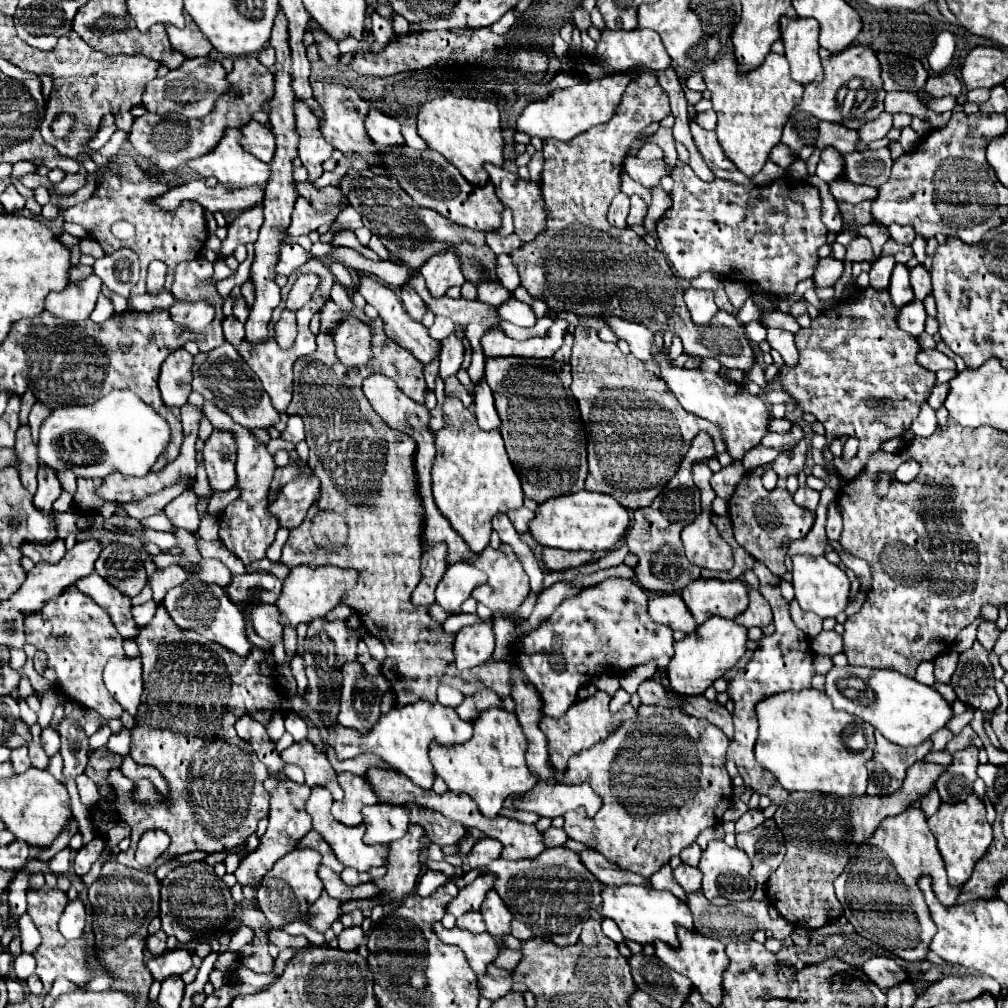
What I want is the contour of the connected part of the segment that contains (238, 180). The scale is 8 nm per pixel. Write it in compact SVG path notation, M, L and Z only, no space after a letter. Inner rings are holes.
M227 129L221 145L197 161L189 161L189 167L201 177L215 177L219 183L229 187L261 187L265 189L271 177L269 165L257 161L241 145L241 131Z

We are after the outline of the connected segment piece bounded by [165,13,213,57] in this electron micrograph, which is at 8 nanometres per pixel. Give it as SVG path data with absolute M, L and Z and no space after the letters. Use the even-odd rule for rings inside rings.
M185 13L187 25L183 29L177 29L175 25L165 25L169 41L173 49L185 53L187 57L205 57L211 53L213 45L209 45L209 39L197 29L197 25L191 21L191 17Z

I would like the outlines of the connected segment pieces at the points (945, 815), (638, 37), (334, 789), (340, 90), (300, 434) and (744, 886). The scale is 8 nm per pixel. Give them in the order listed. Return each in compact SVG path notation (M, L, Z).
M971 795L967 801L959 803L941 803L935 815L929 817L929 829L937 839L937 847L945 861L949 875L949 885L963 885L973 871L973 865L983 857L987 847L993 841L991 825L985 819L985 805L977 795Z
M605 29L601 43L597 45L595 63L603 65L609 73L619 73L623 69L635 69L637 65L647 65L651 69L663 71L671 65L661 37L653 29L633 29L633 31L609 31Z
M309 741L293 743L285 751L281 751L281 759L287 763L299 765L305 773L305 783L309 787L317 787L317 785L327 787L333 793L335 801L343 799L343 789L337 783L337 775L335 775L331 763L327 761L327 755L317 751L317 747L313 743L309 743Z
M321 81L311 82L311 87L313 99L319 103L319 107L323 111L323 117L319 119L319 131L321 131L323 139L329 141L341 153L345 153L347 157L351 157L353 153L359 153L369 161L369 165L379 165L379 161L377 161L379 149L371 143L371 139L363 127L363 119L369 109L369 103L365 99L361 99L353 87Z
M293 415L289 417L287 421L287 429L281 433L281 439L283 441L289 441L289 443L299 443L305 439L305 431L303 431L303 419L299 415Z
M711 841L707 845L699 869L703 873L701 889L707 899L729 897L731 901L743 901L751 899L755 891L747 853L737 847L727 847L723 841Z

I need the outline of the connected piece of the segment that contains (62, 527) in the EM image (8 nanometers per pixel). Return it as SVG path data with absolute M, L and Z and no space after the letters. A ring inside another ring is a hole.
M52 510L51 514L55 518L56 529L58 533L58 537L61 539L65 539L68 534L77 534L78 532L83 531L75 524L75 520L77 520L79 514L74 513L74 511L70 510L67 512L57 512Z

